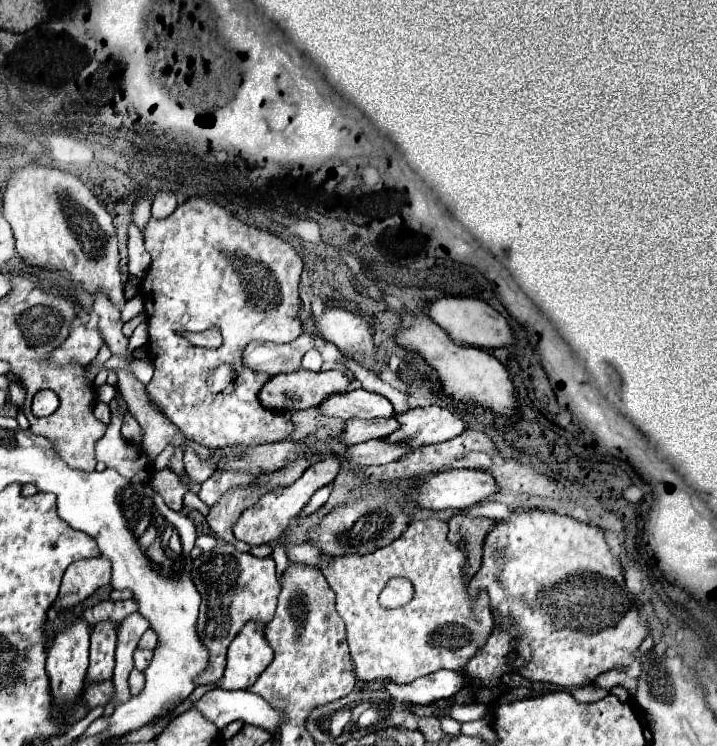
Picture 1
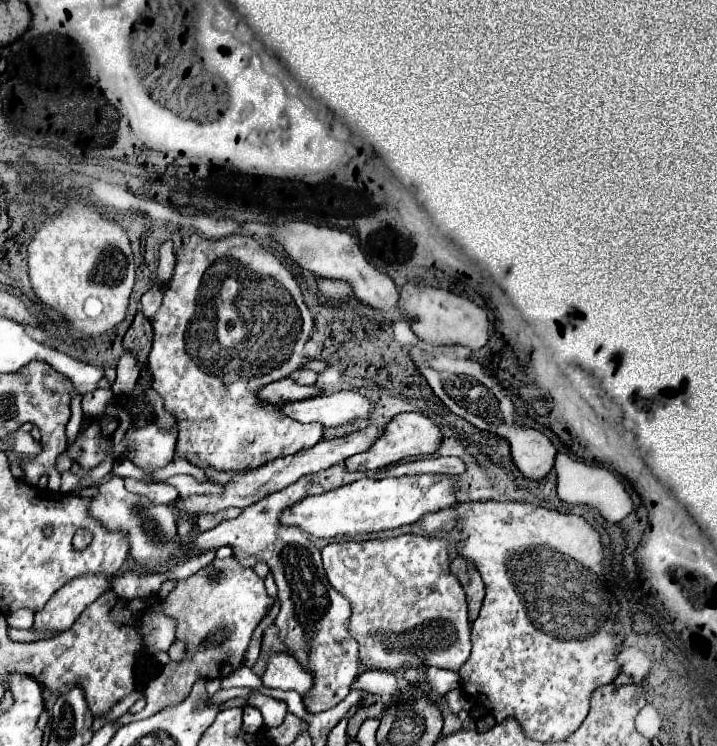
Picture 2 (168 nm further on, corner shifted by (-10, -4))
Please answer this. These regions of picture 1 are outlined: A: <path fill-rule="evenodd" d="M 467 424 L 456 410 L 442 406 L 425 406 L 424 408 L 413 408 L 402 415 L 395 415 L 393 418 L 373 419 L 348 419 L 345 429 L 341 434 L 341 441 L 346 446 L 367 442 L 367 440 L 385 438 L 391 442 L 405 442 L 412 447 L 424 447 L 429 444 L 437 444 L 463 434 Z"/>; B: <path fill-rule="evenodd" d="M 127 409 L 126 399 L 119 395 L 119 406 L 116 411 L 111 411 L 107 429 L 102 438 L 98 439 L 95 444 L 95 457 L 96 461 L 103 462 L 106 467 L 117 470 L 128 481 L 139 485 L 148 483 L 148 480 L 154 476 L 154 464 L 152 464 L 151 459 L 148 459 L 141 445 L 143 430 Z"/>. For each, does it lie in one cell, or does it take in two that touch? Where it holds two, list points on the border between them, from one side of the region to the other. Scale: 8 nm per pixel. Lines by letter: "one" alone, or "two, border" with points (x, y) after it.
A: two, border (394, 417), (399, 421), (399, 427), (385, 438)
B: two, border (126, 408), (123, 412), (119, 432), (124, 438), (140, 445)

